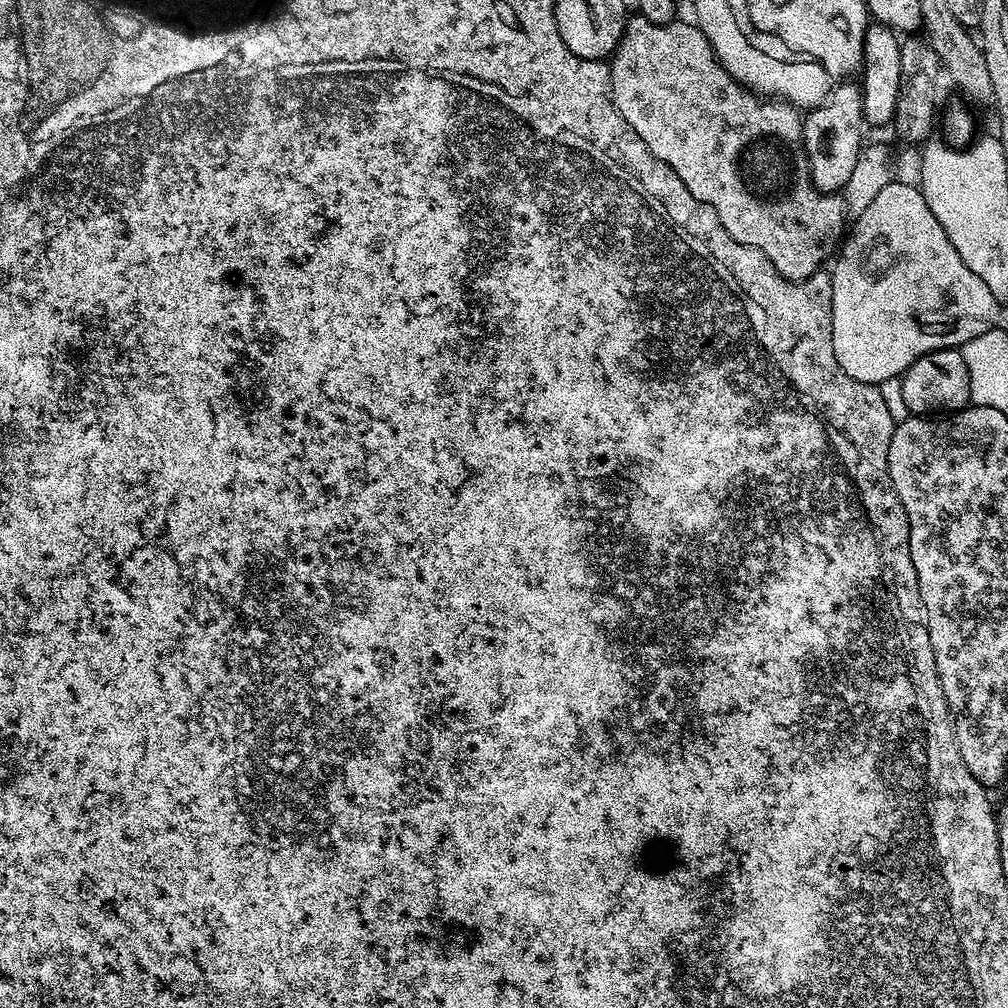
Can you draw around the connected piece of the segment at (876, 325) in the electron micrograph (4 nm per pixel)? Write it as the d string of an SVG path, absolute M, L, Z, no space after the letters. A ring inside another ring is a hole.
M893 180L874 196L874 200L855 219L853 230L845 237L836 259L838 258L834 270L831 269L831 342L834 347L834 358L843 372L854 378L855 381L875 384L877 386L888 380L897 379L903 372L911 366L918 357L927 353L937 352L939 349L955 348L959 349L969 340L984 334L992 328L1004 329L1003 303L989 291L986 282L974 274L972 270L962 261L961 255L954 249L954 244L946 237L946 232L938 218L934 217L930 208L926 205L925 196L922 195L917 185L906 184Z

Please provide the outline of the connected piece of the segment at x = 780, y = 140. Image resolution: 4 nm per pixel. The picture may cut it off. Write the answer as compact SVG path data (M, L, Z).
M639 14L629 15L622 38L610 57L608 69L614 106L618 110L618 114L622 114L622 118L626 118L626 122L630 122L634 134L638 134L638 138L642 138L642 142L646 142L648 149L659 160L666 162L666 166L670 166L670 170L674 170L674 174L678 174L678 178L682 178L686 190L690 190L690 194L694 194L694 198L698 198L698 202L708 204L716 211L722 226L735 240L751 248L762 250L762 254L766 254L766 258L770 258L770 262L778 270L778 274L782 274L788 280L797 282L808 280L814 273L825 267L824 263L827 262L828 255L832 256L837 251L846 232L844 220L849 219L849 214L848 208L844 204L843 195L835 192L820 192L814 186L812 171L808 165L808 152L804 149L804 121L801 109L795 108L788 101L779 98L769 100L761 98L751 88L745 88L743 84L739 84L720 64L716 51L710 46L706 34L702 34L702 30L695 23L680 23L655 24Z

